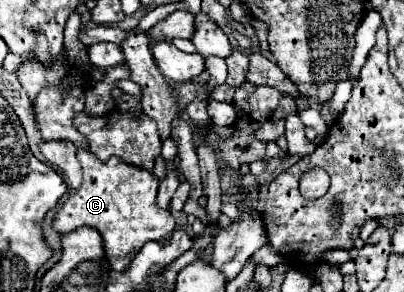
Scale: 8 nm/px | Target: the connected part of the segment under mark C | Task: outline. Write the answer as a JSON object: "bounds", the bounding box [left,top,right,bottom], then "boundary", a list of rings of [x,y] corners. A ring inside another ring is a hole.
{"bounds":[53,150,175,272],"boundary":[[[79,150],[77,160],[83,168],[83,184],[75,190],[63,208],[57,212],[53,228],[57,232],[73,232],[81,226],[93,226],[101,232],[105,252],[113,270],[123,272],[135,258],[135,252],[149,240],[163,240],[175,228],[175,218],[169,210],[155,204],[159,180],[153,172],[131,166],[121,158],[109,158],[101,162],[89,150]]]}

